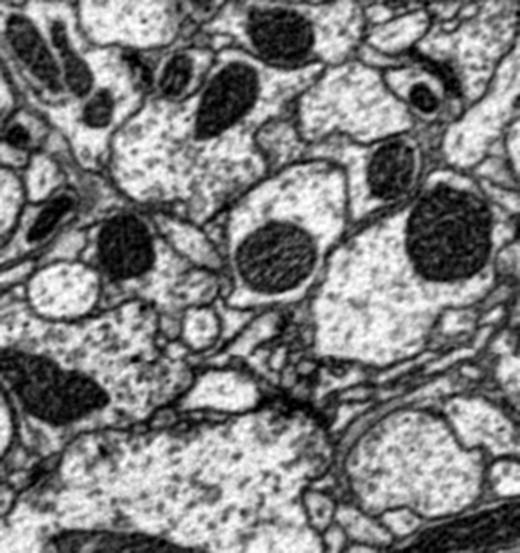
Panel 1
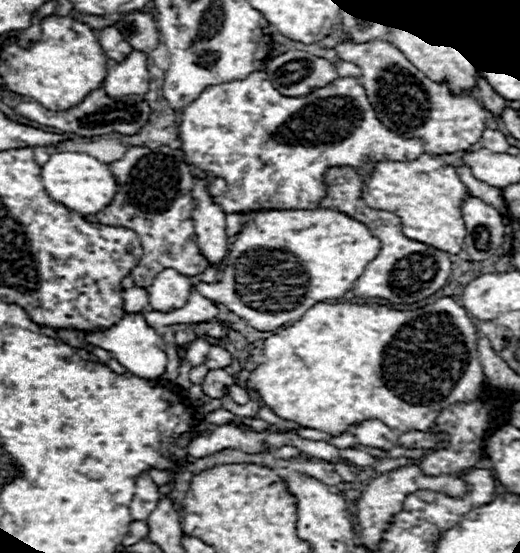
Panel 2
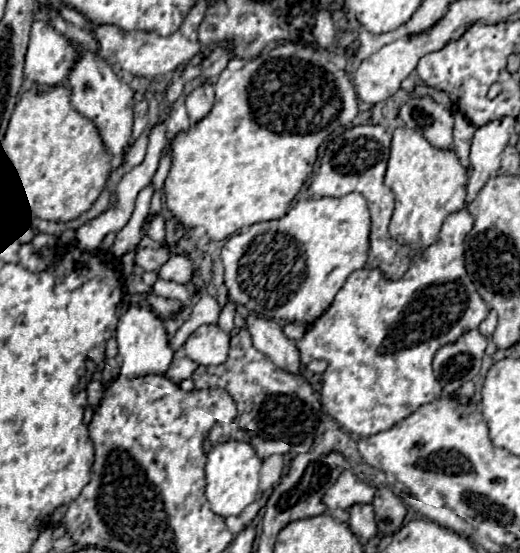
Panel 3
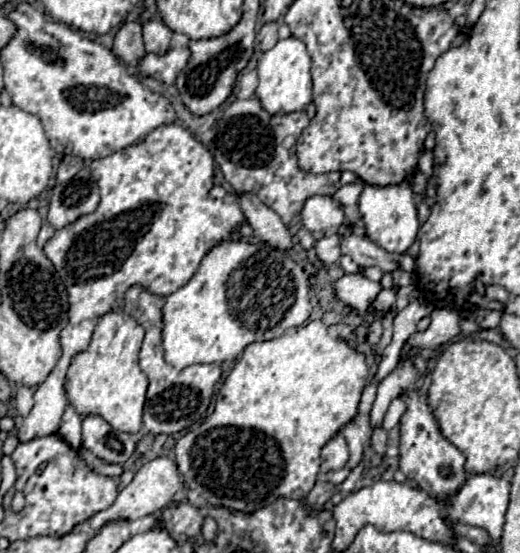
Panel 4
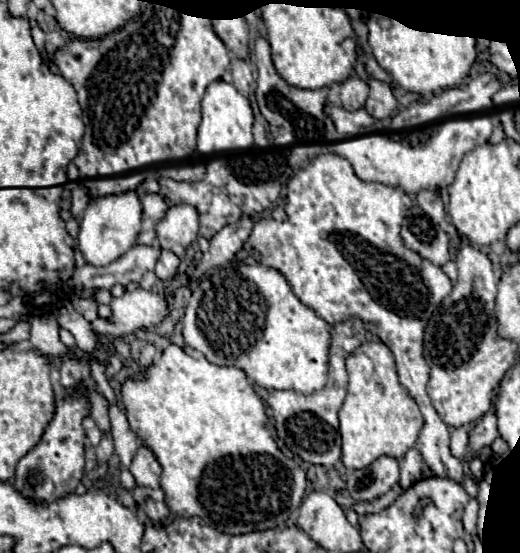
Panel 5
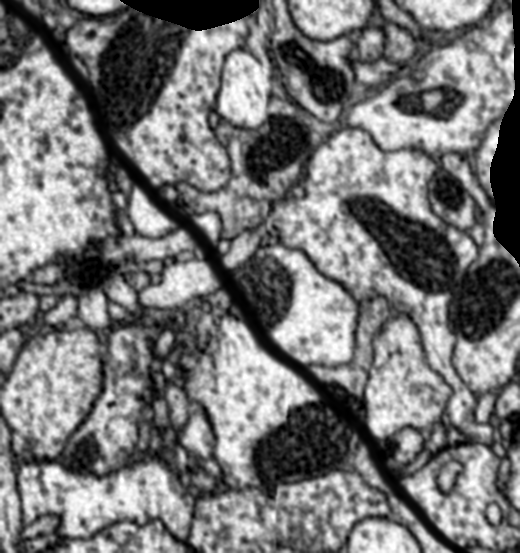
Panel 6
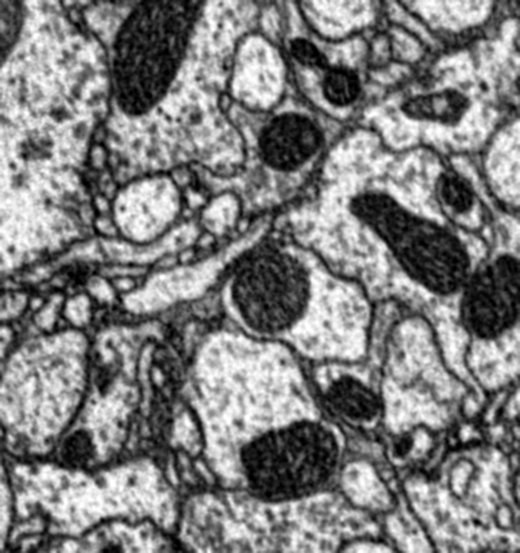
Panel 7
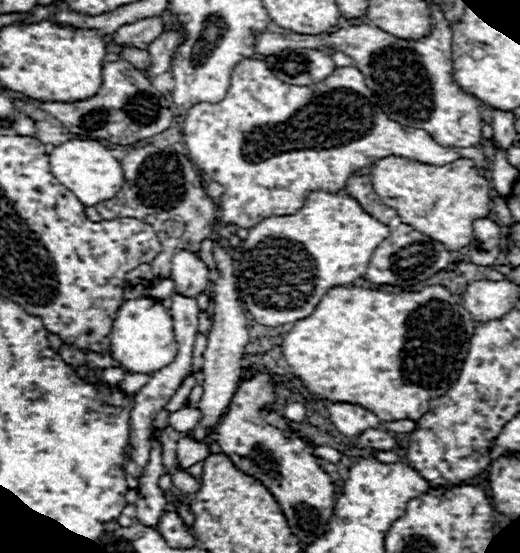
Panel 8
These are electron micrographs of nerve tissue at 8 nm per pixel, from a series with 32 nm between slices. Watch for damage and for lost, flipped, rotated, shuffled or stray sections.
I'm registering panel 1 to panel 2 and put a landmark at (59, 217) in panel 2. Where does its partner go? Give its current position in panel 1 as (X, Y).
(69, 328)

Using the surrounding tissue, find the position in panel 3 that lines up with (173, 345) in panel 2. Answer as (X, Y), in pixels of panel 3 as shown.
(162, 314)

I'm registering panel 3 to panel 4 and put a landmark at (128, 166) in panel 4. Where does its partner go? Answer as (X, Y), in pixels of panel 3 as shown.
(405, 394)

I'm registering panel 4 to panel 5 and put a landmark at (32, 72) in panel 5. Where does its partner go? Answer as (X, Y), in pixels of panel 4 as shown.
(478, 46)

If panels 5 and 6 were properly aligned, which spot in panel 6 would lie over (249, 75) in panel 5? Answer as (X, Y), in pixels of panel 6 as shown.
(266, 27)

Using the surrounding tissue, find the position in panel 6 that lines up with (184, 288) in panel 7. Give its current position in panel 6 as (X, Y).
(202, 282)

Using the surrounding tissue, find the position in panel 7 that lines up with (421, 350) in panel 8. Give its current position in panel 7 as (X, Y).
(282, 452)

